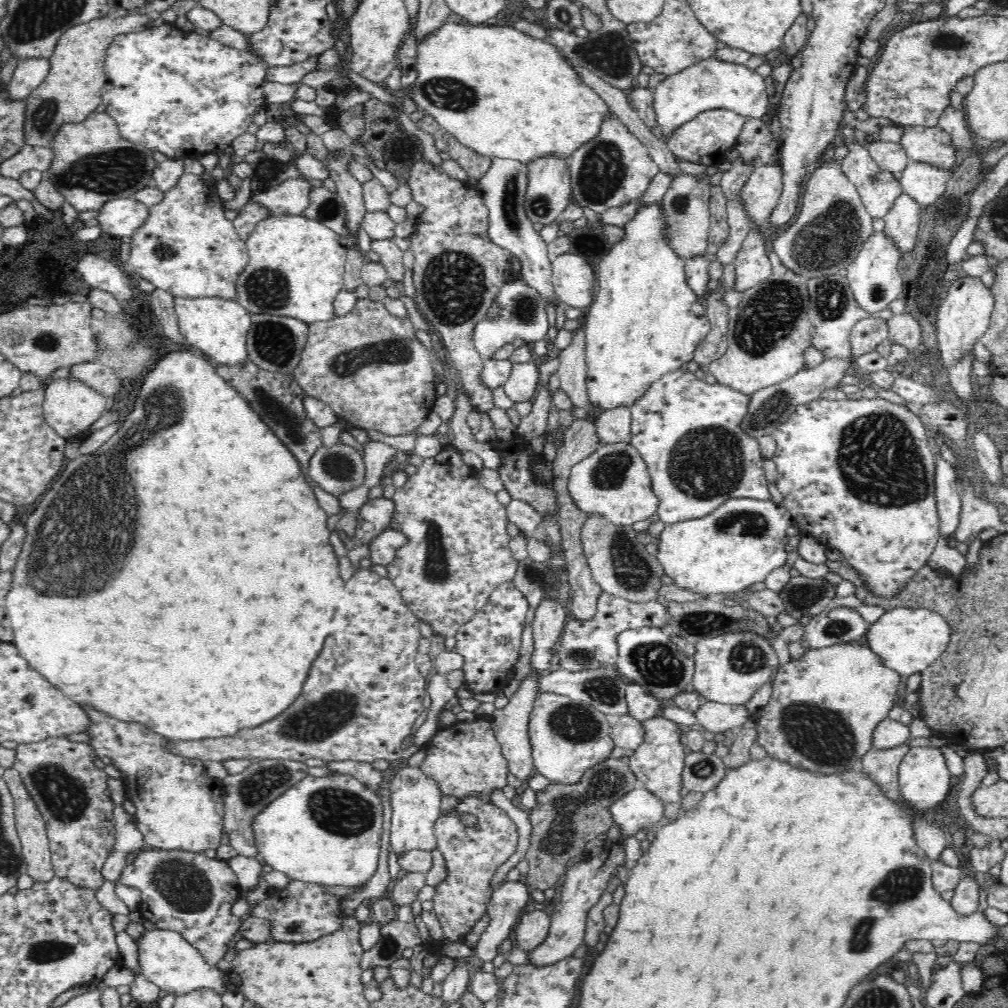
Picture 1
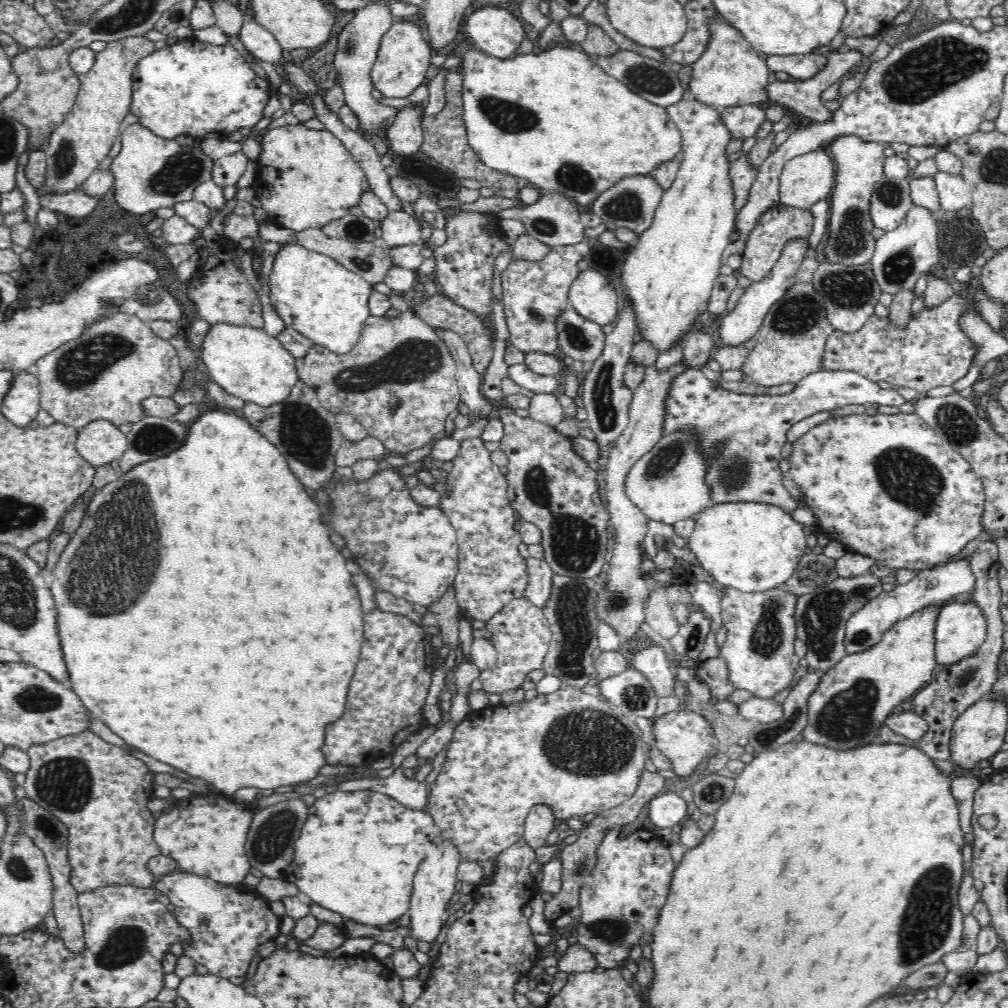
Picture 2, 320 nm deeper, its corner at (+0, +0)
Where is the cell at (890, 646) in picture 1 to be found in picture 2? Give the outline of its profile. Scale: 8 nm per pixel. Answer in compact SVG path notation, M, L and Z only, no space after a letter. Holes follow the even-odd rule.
M973 601L966 603L943 603L933 620L933 654L936 665L950 664L973 656L986 636L986 619Z

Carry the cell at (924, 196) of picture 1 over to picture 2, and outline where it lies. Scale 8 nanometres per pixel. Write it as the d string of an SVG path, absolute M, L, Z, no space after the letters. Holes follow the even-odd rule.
M938 171L933 178L936 191L938 191L938 201L943 211L956 212L956 210L970 205L973 196L962 176Z

